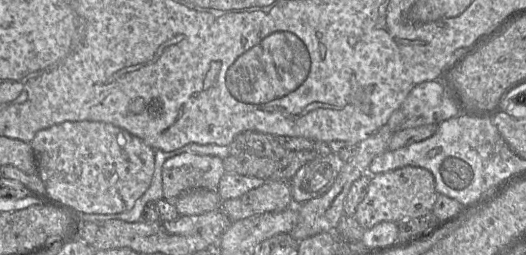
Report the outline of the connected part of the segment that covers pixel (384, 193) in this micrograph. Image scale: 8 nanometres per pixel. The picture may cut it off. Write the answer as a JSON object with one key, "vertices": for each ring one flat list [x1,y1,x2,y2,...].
{"vertices":[[405,166,371,175,367,194,358,205,354,217,365,230,384,221,399,223,419,218,433,211,437,196,435,179,429,170,416,166]]}

